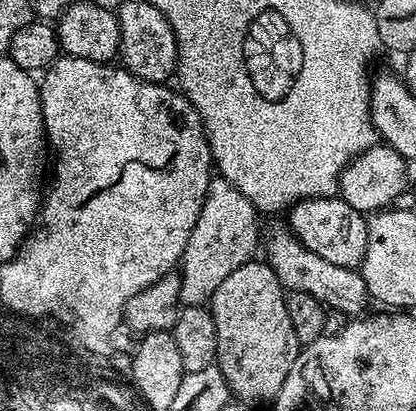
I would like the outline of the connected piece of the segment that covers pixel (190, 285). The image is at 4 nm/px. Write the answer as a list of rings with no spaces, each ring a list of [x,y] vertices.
[[[222,177],[211,179],[201,215],[190,232],[181,262],[179,298],[184,306],[206,304],[226,276],[254,258],[254,251],[261,243],[257,219],[259,213],[255,205],[234,184]]]

